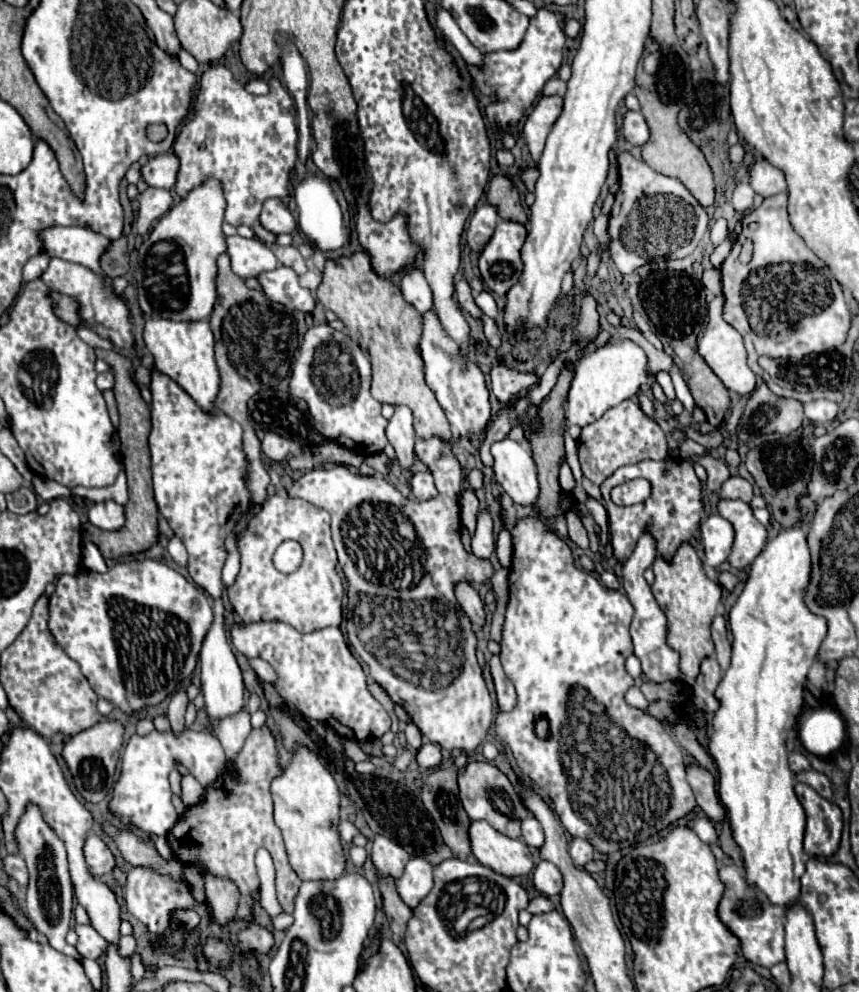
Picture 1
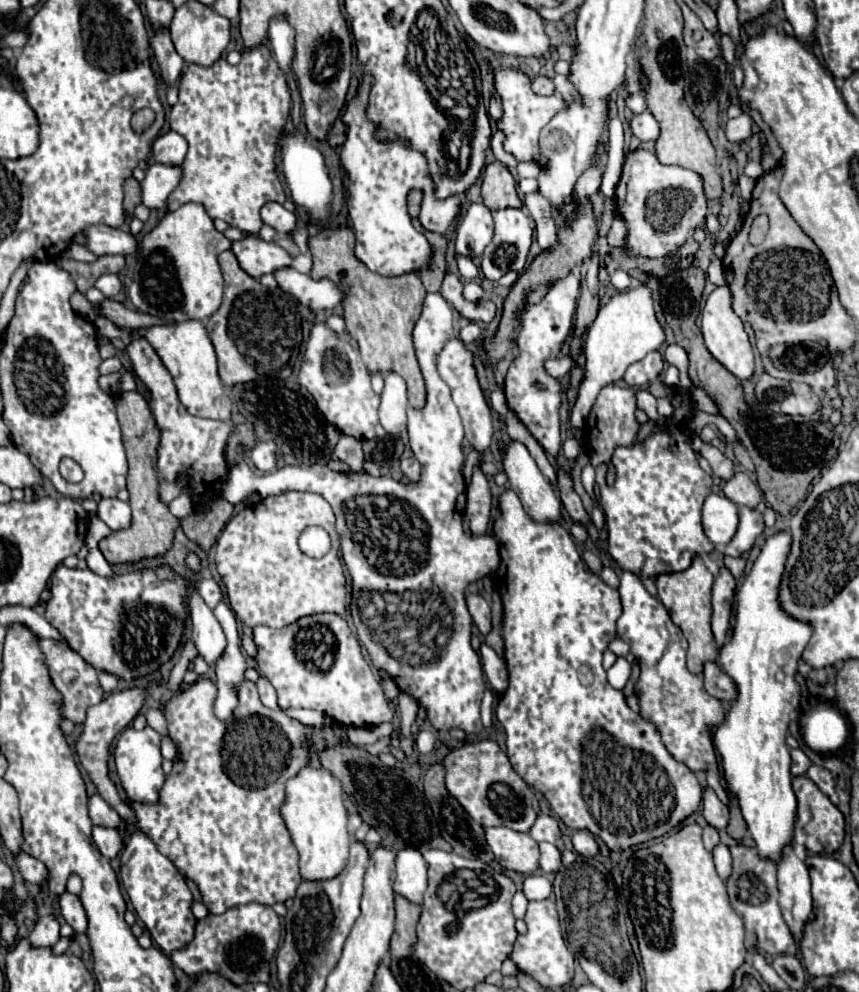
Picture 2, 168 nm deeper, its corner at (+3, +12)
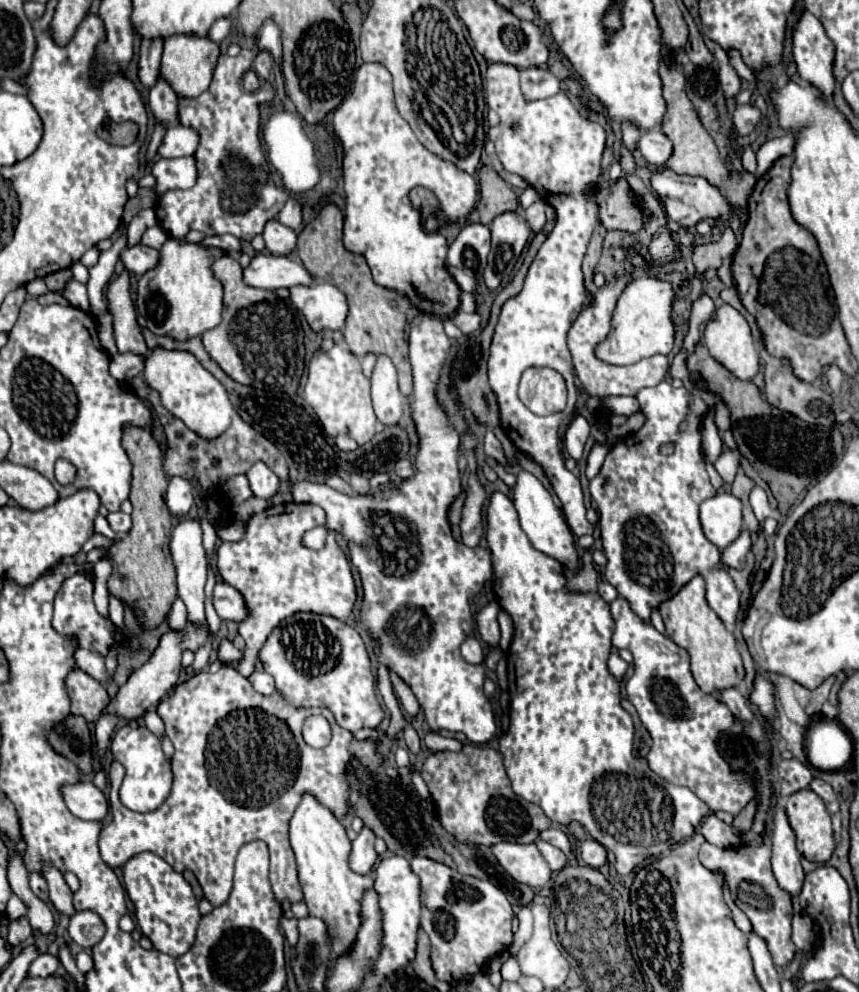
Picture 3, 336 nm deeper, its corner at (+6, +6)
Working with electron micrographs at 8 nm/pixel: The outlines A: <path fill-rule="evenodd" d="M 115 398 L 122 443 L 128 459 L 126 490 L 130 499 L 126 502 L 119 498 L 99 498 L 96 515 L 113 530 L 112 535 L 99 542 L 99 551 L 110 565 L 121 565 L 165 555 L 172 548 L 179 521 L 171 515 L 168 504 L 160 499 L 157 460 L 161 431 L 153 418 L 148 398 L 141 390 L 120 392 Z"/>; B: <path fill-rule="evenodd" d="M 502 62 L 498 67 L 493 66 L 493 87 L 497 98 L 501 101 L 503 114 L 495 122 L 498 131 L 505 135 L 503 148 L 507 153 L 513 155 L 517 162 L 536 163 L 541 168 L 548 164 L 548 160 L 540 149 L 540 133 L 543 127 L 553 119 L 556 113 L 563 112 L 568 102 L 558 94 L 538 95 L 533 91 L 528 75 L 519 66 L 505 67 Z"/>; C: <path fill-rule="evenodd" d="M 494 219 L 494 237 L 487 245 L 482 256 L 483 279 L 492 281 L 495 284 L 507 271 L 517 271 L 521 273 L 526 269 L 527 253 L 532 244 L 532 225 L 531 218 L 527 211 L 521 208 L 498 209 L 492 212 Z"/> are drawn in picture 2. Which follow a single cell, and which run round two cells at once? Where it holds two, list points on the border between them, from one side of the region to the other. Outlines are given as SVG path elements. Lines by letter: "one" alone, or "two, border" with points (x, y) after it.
A: two, border (128, 502), (127, 504), (131, 509), (130, 524), (127, 528), (120, 528), (113, 532)
B: one
C: one

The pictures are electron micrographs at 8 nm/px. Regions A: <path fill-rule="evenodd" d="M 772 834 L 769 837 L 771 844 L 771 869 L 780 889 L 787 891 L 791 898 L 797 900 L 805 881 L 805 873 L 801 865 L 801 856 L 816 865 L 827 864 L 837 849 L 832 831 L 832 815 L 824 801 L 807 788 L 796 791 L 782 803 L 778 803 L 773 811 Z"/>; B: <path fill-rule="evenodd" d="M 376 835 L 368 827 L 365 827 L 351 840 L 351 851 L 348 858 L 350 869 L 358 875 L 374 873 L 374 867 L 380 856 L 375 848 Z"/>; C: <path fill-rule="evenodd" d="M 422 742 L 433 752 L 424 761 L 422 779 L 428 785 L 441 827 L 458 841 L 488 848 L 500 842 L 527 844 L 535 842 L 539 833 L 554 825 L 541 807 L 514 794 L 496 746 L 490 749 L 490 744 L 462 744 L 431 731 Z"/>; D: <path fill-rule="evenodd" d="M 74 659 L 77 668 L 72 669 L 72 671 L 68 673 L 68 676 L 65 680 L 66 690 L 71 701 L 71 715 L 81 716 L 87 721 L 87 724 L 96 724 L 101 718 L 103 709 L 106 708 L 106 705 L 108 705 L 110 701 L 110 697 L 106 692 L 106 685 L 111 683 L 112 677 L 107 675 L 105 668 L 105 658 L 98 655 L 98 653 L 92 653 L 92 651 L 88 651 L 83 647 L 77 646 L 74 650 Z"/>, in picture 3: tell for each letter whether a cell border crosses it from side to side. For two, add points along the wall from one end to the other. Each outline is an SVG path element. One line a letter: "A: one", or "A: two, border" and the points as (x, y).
A: two, border (783, 805), (782, 808), (787, 816), (787, 821), (794, 833), (796, 850), (801, 855)
B: one
C: two, border (463, 744), (460, 750), (433, 752)
D: two, border (77, 668), (81, 668), (105, 686)

